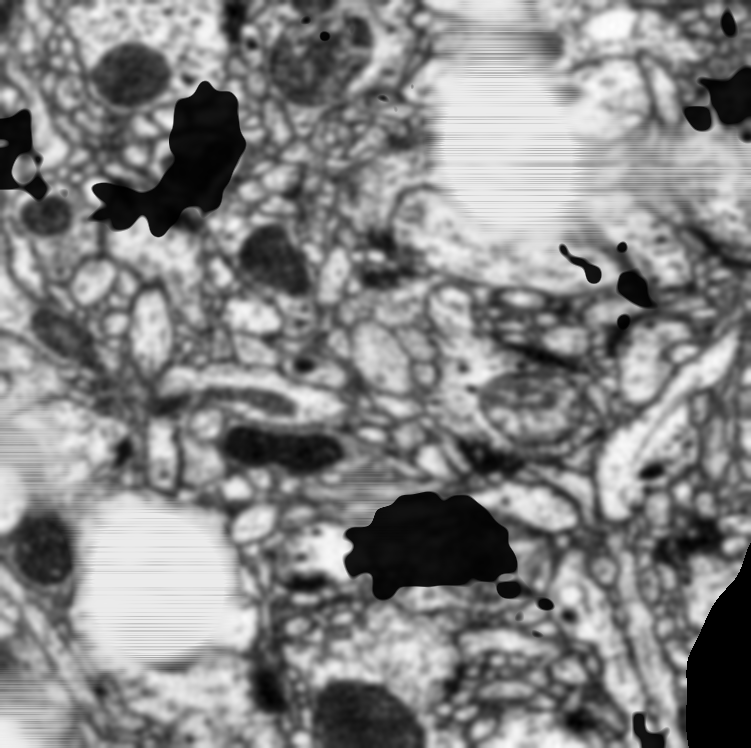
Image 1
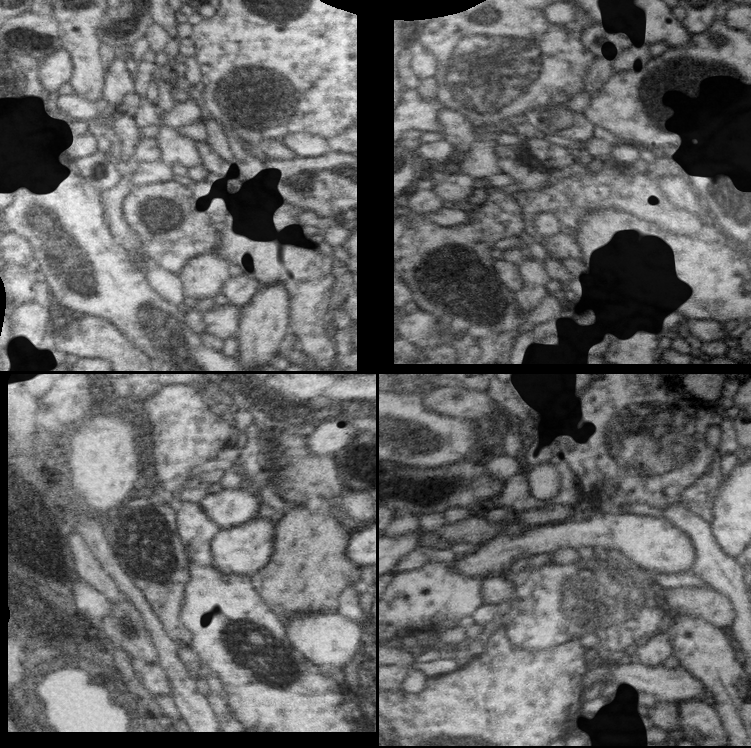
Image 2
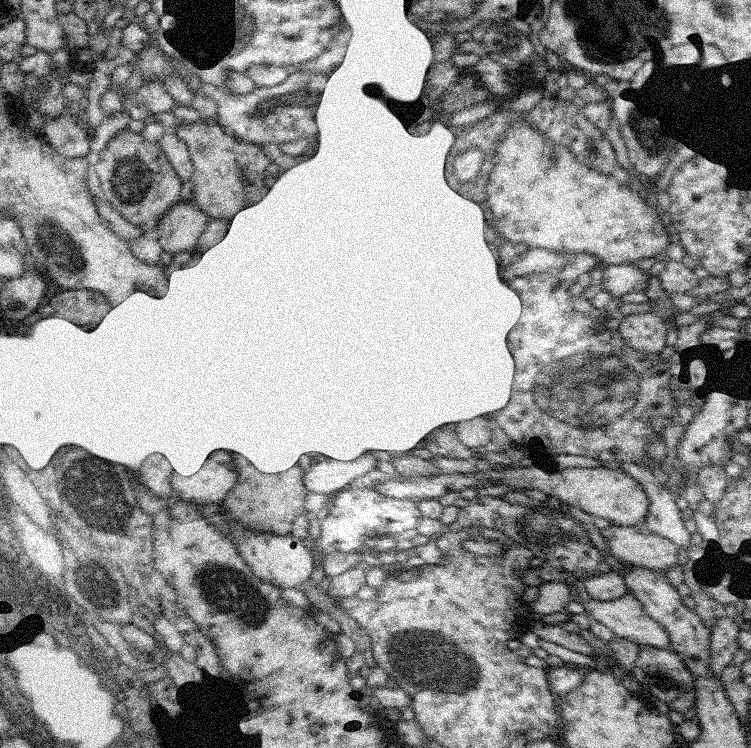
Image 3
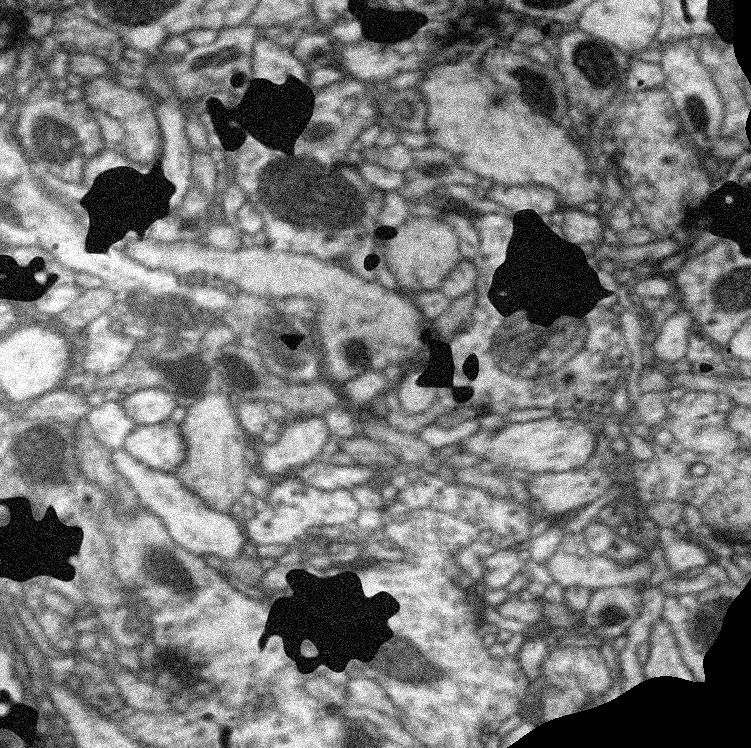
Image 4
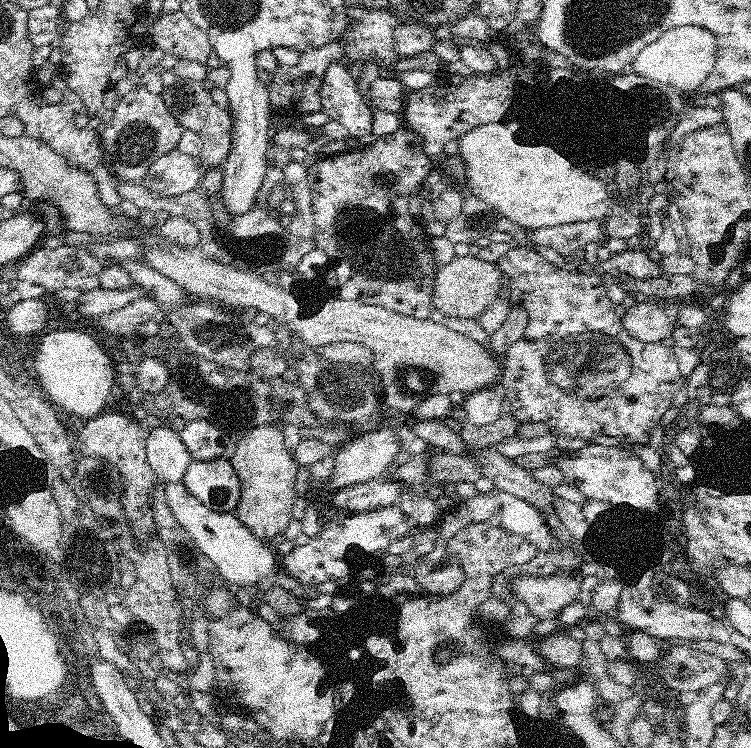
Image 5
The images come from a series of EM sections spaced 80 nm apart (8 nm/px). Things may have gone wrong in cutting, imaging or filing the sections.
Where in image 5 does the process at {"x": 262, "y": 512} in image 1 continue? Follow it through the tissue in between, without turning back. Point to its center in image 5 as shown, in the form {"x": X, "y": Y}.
{"x": 366, "y": 458}

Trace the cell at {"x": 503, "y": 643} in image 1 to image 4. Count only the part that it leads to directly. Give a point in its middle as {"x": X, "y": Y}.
{"x": 572, "y": 564}

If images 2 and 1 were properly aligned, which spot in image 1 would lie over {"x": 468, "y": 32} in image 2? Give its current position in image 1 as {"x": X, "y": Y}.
{"x": 294, "y": 17}

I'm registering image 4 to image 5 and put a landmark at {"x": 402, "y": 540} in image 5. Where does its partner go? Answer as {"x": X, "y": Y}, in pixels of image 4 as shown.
{"x": 351, "y": 519}

